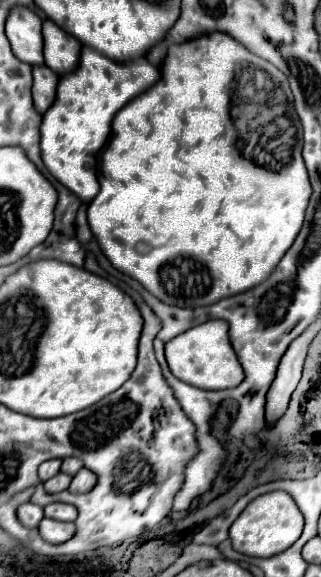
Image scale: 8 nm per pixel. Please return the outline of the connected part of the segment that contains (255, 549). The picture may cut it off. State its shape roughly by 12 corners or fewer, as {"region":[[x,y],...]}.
{"region":[[286,492],[254,498],[230,526],[232,548],[270,558],[300,538]]}

